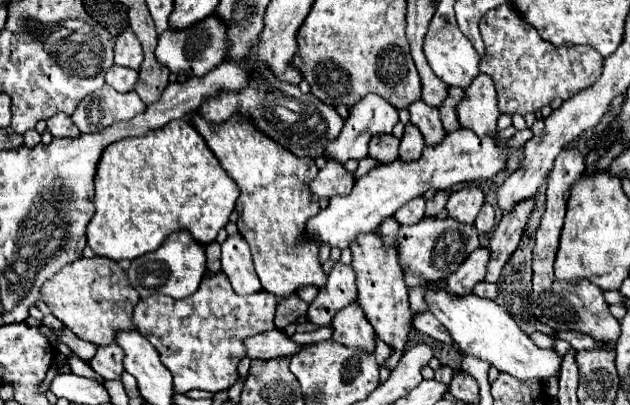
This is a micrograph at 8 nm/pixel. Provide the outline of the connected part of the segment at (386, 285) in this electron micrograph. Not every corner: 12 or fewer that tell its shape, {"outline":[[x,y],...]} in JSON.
{"outline":[[376,232],[352,244],[358,302],[376,334],[404,354],[412,312],[398,252]]}

